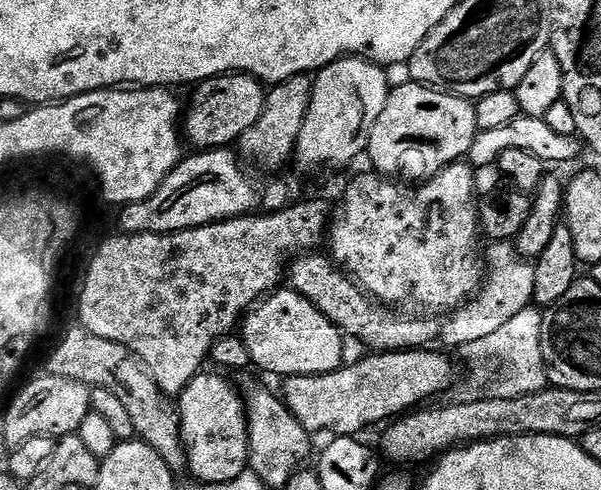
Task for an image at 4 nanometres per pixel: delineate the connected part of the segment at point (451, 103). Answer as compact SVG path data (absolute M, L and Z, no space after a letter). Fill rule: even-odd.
M403 81L403 86L395 85L384 104L384 112L380 112L380 120L370 133L368 159L377 173L391 179L422 178L429 180L447 166L465 159L472 148L472 140L478 135L478 121L474 102L469 98L461 98L455 94L445 94L443 90L433 90L430 86L422 86L419 82Z

